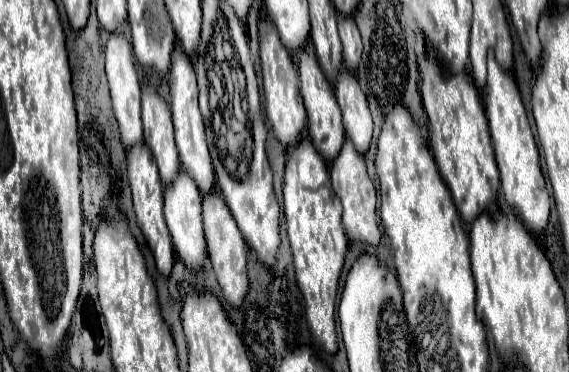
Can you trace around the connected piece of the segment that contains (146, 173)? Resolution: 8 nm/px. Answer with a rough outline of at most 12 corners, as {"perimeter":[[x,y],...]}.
{"perimeter":[[147,147],[127,151],[137,225],[157,269],[175,253],[163,217],[163,185]]}

